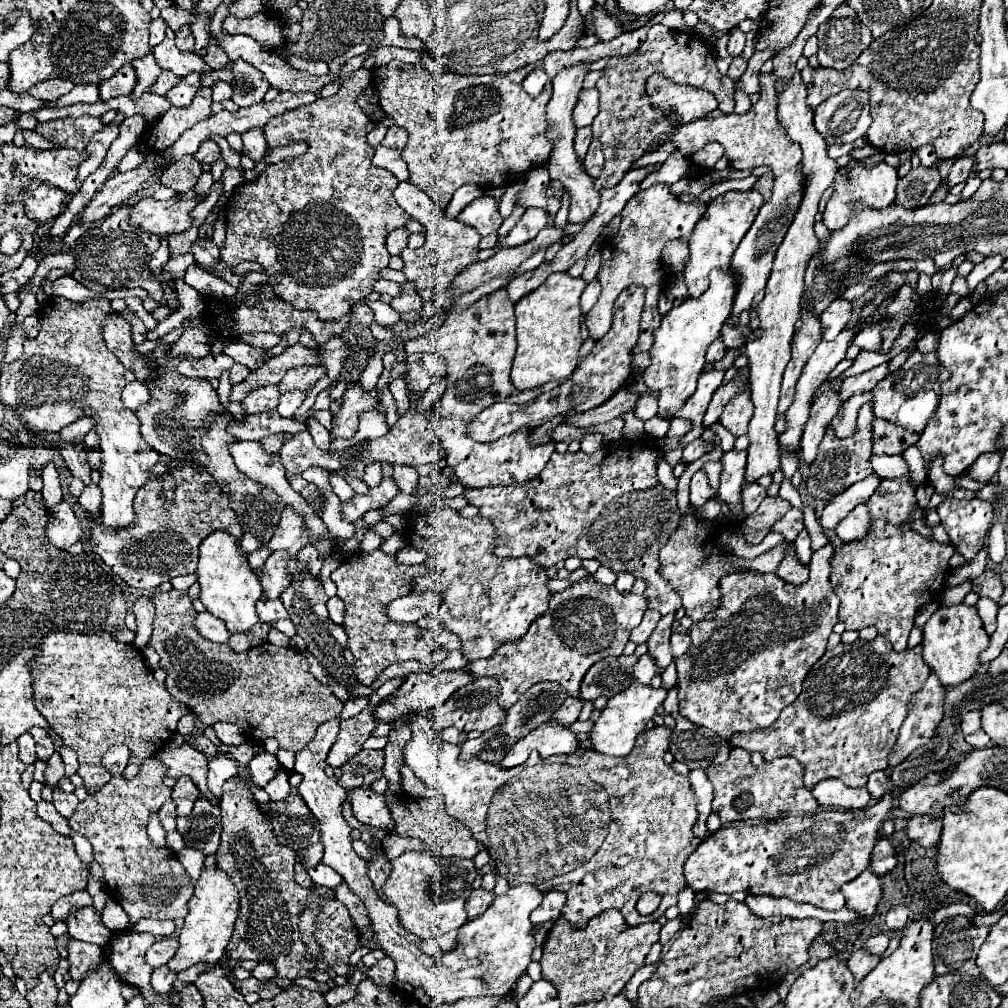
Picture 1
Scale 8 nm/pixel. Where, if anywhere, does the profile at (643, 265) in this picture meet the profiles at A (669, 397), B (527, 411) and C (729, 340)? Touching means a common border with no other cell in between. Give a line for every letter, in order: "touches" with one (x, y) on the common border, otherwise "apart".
A: touches (653, 334)
B: touches (640, 315)
C: apart

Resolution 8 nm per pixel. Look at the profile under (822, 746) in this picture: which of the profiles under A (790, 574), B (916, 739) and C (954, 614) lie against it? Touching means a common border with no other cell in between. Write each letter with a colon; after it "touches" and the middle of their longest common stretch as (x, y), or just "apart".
A: apart
B: touches (905, 719)
C: touches (924, 659)

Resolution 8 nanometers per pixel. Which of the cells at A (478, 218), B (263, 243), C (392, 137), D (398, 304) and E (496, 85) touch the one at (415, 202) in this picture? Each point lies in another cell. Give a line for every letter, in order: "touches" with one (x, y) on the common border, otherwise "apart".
A: touches (469, 225)
B: touches (397, 201)
C: apart
D: touches (414, 285)
E: touches (426, 194)

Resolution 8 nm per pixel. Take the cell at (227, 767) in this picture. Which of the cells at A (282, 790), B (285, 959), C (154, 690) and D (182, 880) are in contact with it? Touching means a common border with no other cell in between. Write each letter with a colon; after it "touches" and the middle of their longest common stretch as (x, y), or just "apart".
A: apart
B: touches (224, 783)
C: apart
D: apart

